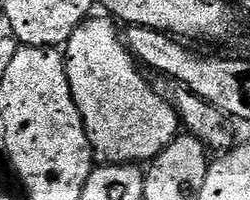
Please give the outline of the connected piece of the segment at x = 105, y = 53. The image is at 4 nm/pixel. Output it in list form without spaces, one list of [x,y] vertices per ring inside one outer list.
[[[88,17],[80,26],[72,33],[72,37],[64,45],[64,54],[66,57],[66,72],[68,73],[68,85],[74,94],[76,101],[76,109],[80,113],[80,117],[84,121],[84,129],[88,133],[88,141],[90,148],[94,150],[95,160],[101,161],[103,164],[145,164],[147,161],[153,161],[167,145],[169,145],[175,137],[180,133],[180,120],[178,112],[174,109],[174,104],[169,98],[166,99],[162,95],[154,92],[154,87],[148,80],[142,76],[143,68],[140,66],[138,59],[131,54],[130,48],[127,47],[123,32],[118,27],[119,24],[113,18],[102,17],[106,19],[94,19]]]

